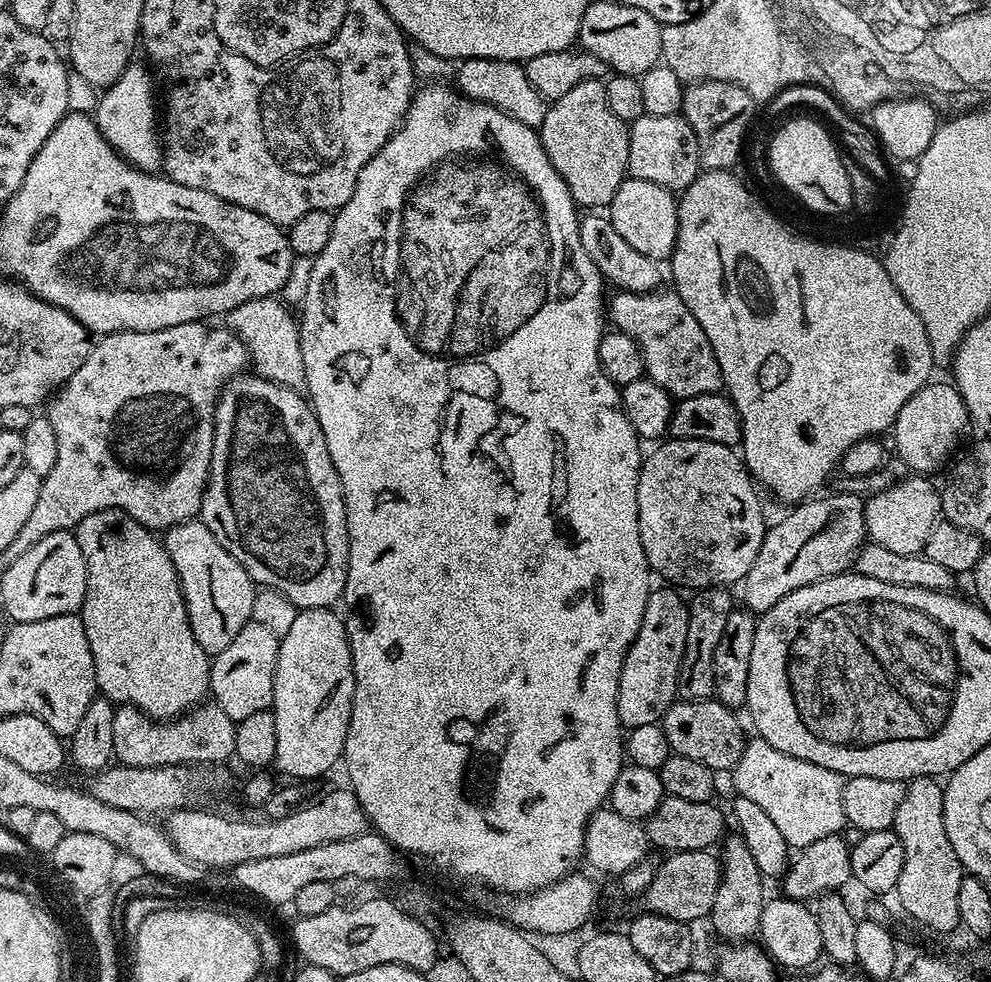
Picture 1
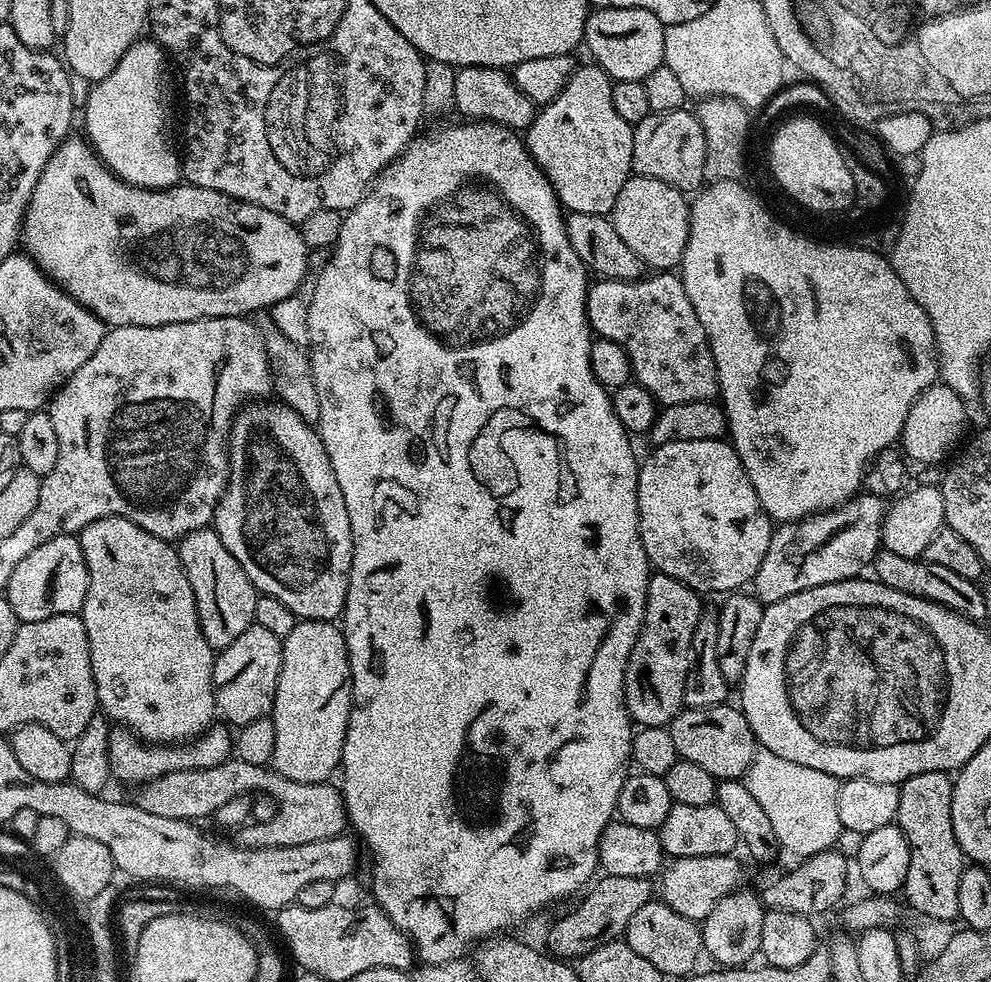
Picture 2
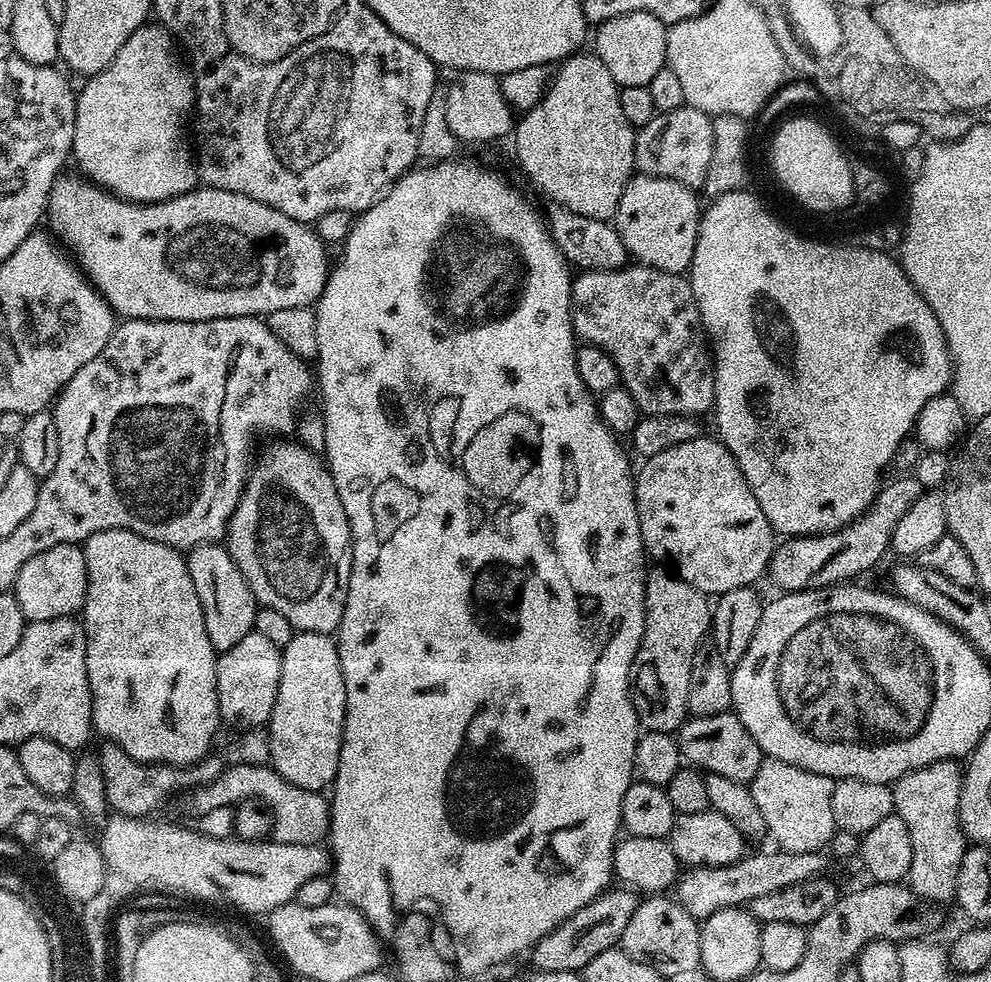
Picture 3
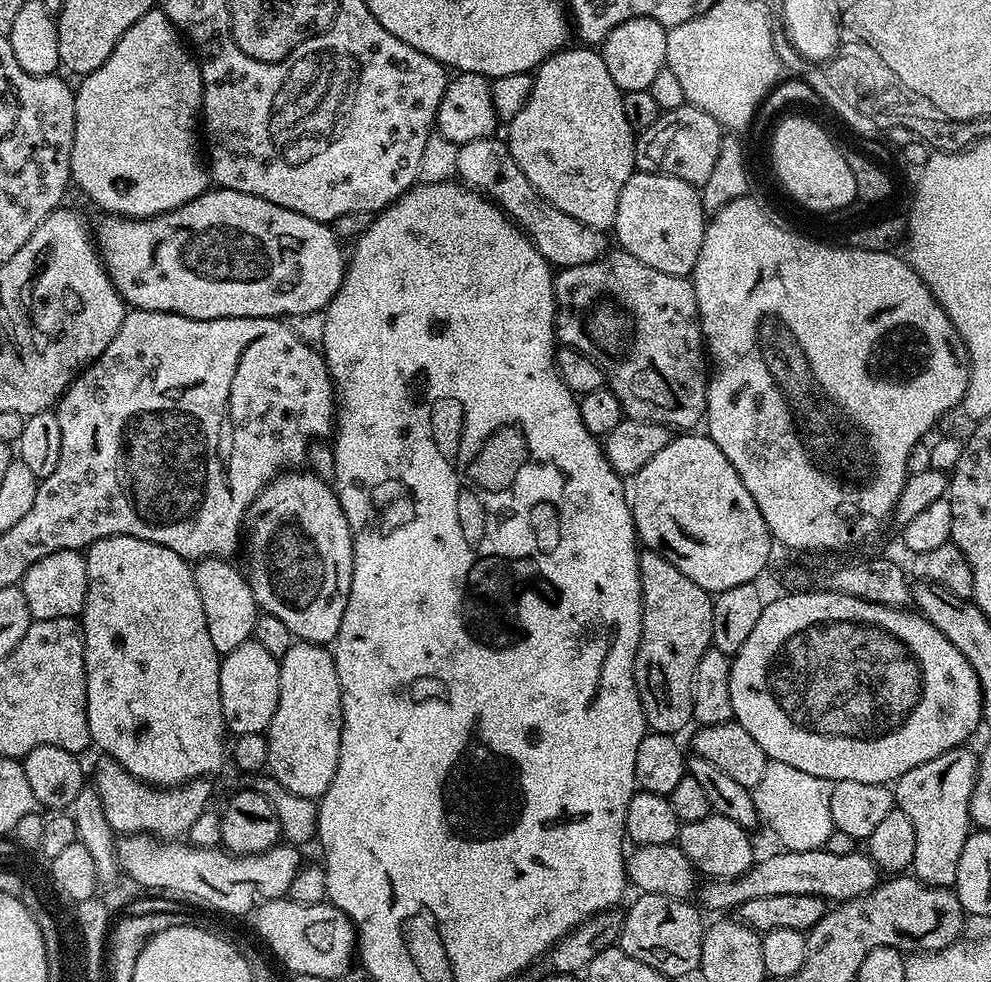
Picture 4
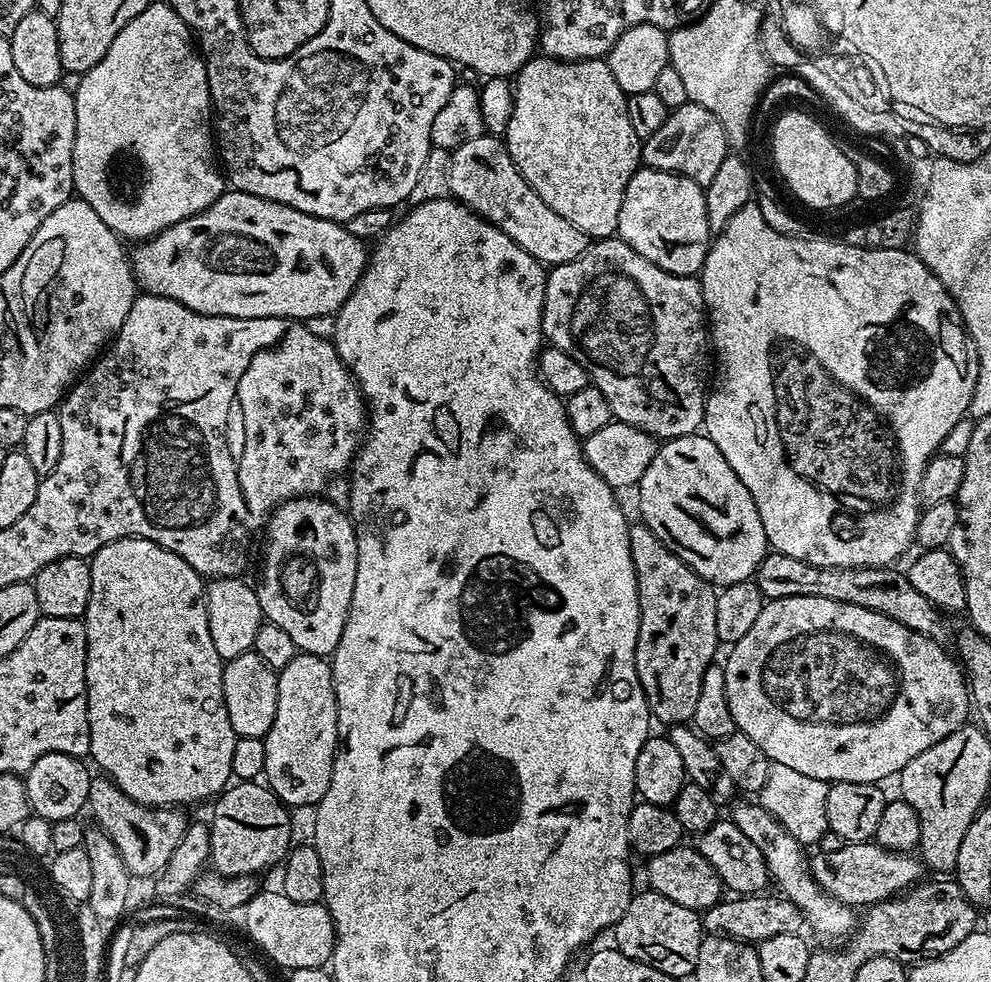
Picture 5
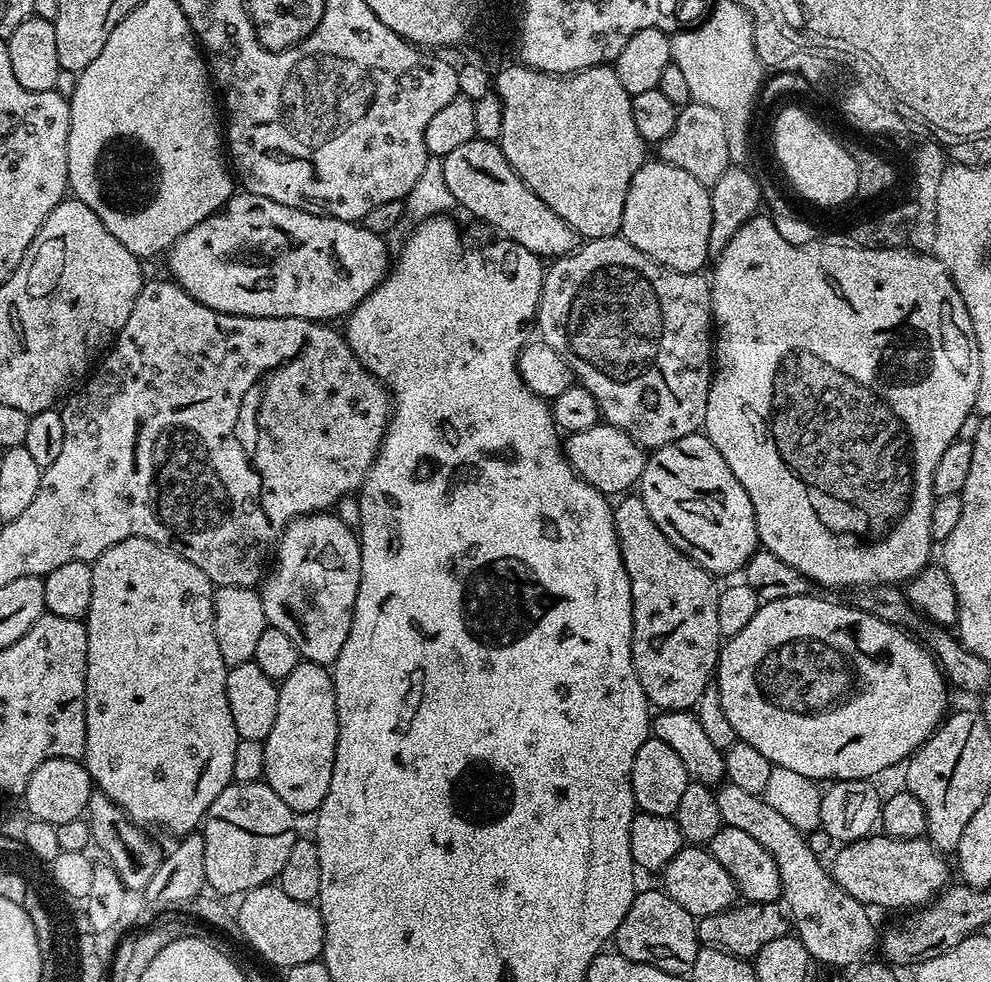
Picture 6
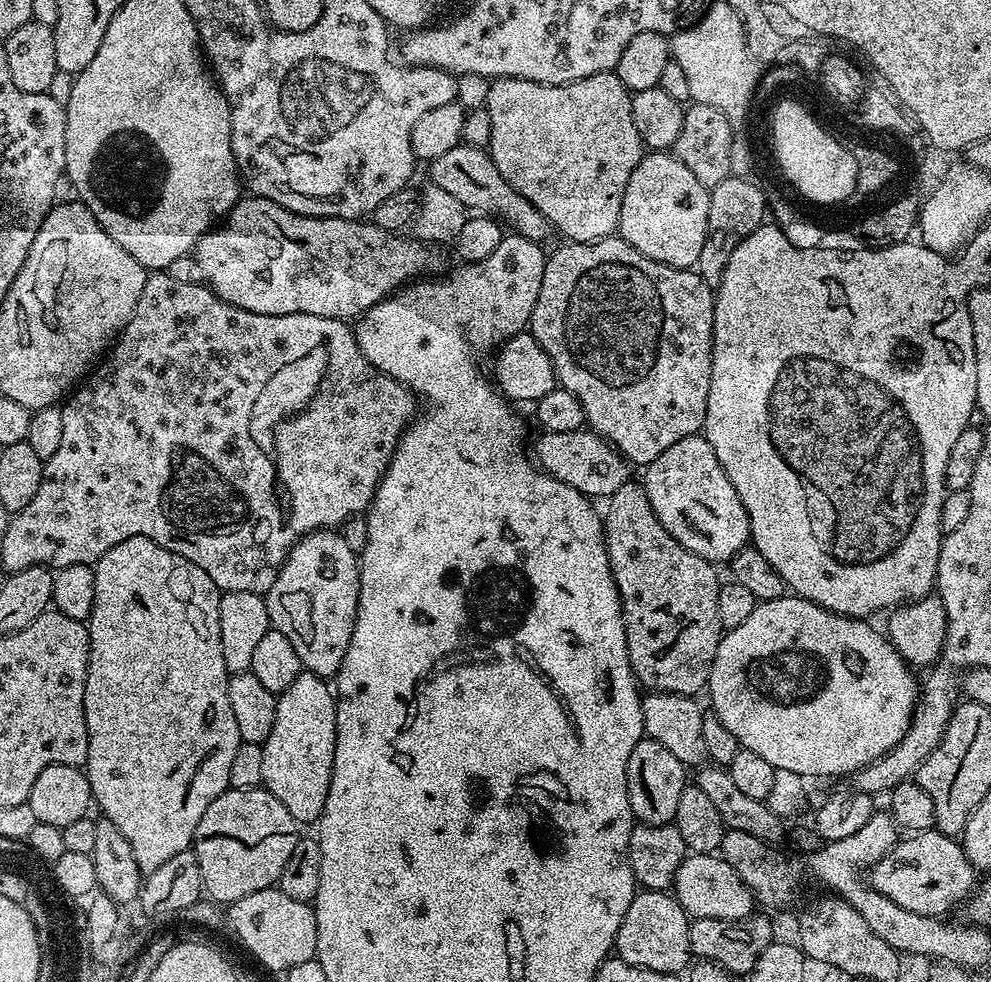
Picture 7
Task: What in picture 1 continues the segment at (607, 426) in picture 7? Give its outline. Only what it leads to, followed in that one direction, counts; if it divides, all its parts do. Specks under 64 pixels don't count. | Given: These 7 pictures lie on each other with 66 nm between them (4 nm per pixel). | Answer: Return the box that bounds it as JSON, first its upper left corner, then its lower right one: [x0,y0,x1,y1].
[606,290,724,401]

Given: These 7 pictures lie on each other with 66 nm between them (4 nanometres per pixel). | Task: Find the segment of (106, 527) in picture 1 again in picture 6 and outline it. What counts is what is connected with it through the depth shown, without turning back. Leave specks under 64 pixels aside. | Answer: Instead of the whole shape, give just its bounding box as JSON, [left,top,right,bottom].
[82,536,241,838]

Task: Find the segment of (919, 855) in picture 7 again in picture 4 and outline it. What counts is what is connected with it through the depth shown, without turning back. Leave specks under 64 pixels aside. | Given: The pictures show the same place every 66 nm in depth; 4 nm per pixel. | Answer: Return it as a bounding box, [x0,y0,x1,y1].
[699,847,882,914]

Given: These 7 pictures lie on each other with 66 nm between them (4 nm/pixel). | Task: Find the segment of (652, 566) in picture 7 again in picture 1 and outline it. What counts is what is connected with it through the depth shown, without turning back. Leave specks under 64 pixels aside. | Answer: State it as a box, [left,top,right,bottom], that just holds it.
[618,587,688,730]

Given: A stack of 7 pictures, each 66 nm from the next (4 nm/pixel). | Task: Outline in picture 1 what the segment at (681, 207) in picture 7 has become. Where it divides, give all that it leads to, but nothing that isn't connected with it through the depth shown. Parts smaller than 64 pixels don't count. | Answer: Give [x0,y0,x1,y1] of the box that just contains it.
[606,178,678,262]

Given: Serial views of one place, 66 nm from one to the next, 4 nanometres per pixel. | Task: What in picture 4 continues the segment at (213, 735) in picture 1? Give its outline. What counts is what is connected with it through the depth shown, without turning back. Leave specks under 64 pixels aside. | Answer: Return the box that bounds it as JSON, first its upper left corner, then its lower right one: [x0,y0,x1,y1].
[90,755,213,842]

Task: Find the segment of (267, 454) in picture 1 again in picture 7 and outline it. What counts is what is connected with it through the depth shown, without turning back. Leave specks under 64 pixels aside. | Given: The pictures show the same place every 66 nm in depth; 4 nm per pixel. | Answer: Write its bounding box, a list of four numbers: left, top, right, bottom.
[264,530,360,678]

